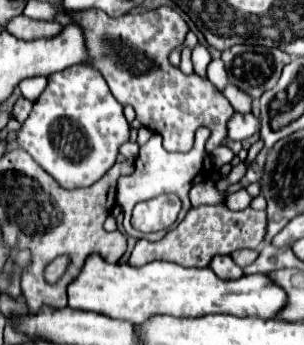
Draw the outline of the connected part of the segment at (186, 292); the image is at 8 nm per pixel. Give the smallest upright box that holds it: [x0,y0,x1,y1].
[68,253,286,325]

